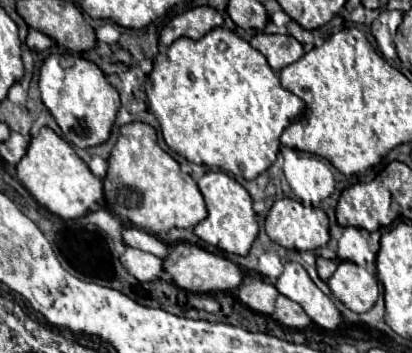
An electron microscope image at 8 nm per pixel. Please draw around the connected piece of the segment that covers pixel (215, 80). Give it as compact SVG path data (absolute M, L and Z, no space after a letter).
M213 28L199 40L175 40L155 56L145 90L173 152L245 180L257 178L275 162L281 132L305 110L301 98L281 86L265 56L227 28Z

